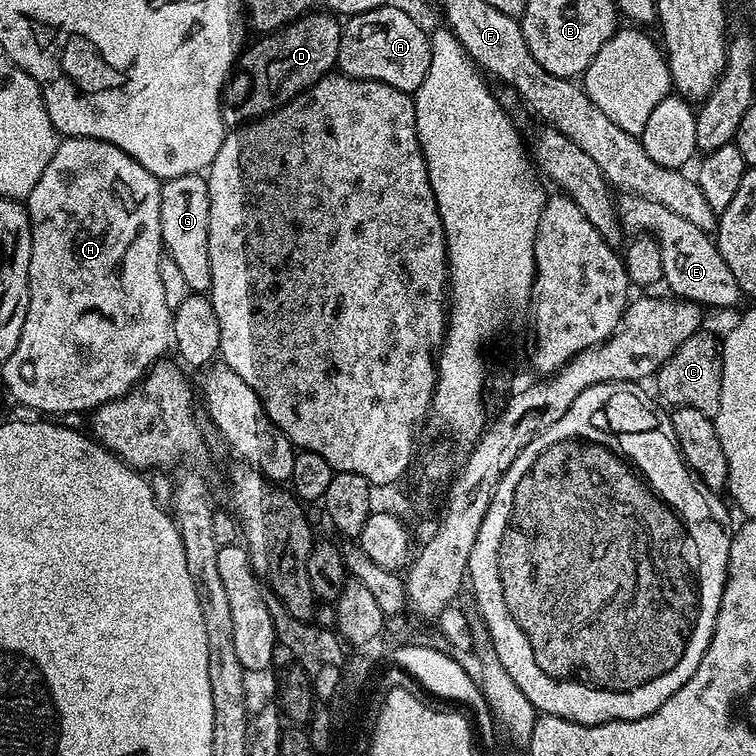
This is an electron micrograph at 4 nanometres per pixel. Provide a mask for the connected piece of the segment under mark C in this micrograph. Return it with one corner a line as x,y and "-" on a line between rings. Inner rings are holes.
707,330
694,333
659,370
654,373
656,388
663,403
678,408
702,410
702,414
715,418
722,402
722,344

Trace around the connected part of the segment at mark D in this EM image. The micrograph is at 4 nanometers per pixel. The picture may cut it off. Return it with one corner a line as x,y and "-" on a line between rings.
317,10
304,13
277,31
261,35
257,44
249,43
241,51
238,70
228,77
220,98
225,125
239,126
259,120
329,75
337,67
341,31
341,21
333,13

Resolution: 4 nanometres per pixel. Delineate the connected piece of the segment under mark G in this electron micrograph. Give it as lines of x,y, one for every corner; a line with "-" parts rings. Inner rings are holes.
186,174
182,178
170,178
160,186
160,225
162,226
162,248
170,258
174,258
179,272
186,278
186,286
193,293
204,294
212,287
210,278
210,194
208,181
200,174

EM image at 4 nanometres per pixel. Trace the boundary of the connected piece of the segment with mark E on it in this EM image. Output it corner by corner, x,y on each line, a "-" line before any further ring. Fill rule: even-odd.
624,194
615,201
616,212
620,216
620,227
628,234
647,234
658,242
662,254
663,283
673,297
692,300
705,309
732,308
742,293
734,274
730,274
730,266
726,266
726,258
716,249
715,239
709,233
698,230
698,226
686,222
686,218
678,218
666,206
658,206
658,202
650,202
650,198

